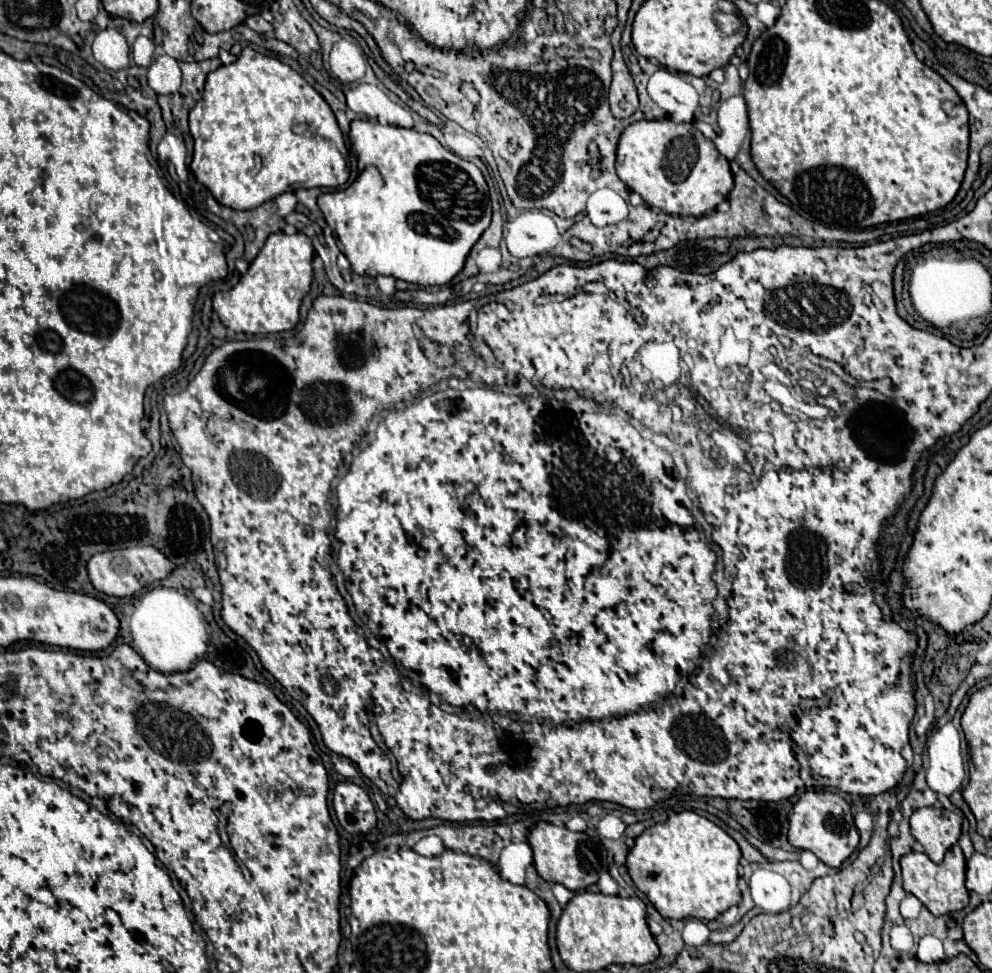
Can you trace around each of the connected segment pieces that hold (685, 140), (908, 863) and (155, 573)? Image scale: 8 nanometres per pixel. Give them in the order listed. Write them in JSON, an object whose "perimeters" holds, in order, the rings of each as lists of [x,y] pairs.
{"perimeters":[[[[637,120],[629,124],[619,140],[617,148],[617,176],[627,184],[629,190],[641,194],[653,208],[661,208],[667,214],[703,216],[717,208],[733,188],[733,174],[729,160],[719,154],[715,144],[705,138],[693,124],[677,124],[673,120]]],[[[957,844],[953,848],[949,848],[949,852],[945,854],[945,860],[941,864],[931,862],[927,854],[909,852],[901,858],[903,888],[905,888],[905,892],[917,896],[925,904],[925,908],[935,916],[957,912],[969,904],[969,890],[965,888],[965,868],[967,868],[967,862]]],[[[135,546],[135,548],[125,548],[125,550],[101,552],[101,554],[95,554],[87,564],[89,580],[93,582],[93,586],[99,592],[105,592],[109,596],[119,596],[119,598],[133,596],[143,586],[147,586],[155,580],[167,578],[177,568],[179,568],[177,562],[173,558],[165,556],[163,552],[159,552],[155,546]]]]}

